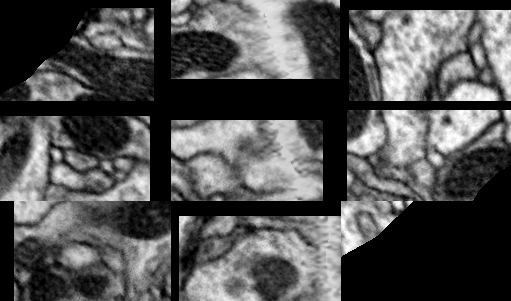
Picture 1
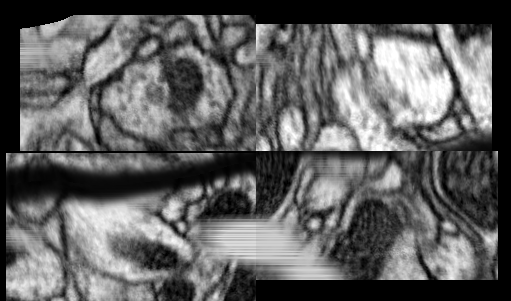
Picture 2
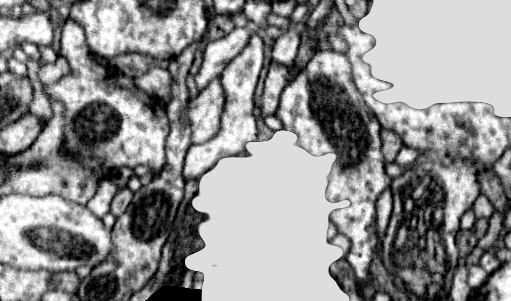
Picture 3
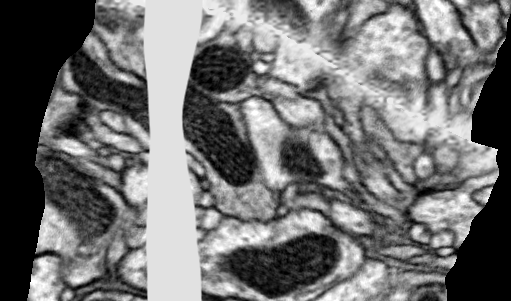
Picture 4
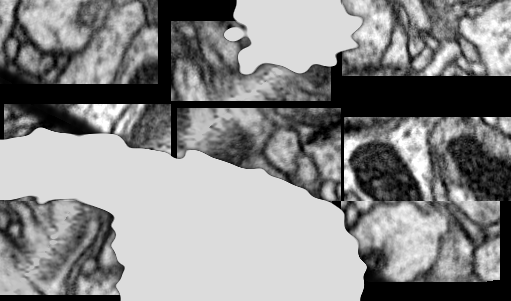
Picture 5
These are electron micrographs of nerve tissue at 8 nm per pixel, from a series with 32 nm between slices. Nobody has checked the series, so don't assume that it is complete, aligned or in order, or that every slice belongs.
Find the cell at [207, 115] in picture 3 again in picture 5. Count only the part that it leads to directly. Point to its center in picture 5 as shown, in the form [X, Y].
[284, 148]

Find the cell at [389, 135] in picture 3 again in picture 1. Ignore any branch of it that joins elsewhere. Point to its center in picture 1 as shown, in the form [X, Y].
[370, 31]

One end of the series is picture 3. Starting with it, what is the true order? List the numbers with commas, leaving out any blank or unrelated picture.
3, 1, 2, 4, 5

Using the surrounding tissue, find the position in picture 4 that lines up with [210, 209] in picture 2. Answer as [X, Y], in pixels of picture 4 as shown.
[239, 55]

